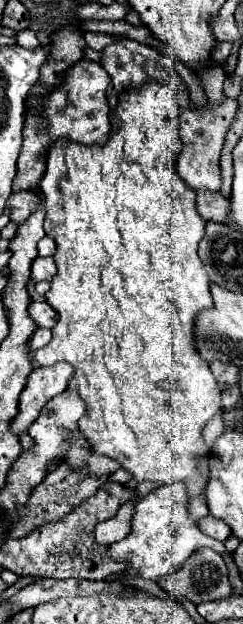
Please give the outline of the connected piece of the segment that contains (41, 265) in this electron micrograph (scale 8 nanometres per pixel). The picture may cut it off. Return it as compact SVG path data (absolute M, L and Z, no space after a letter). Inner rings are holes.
M37 257L31 265L31 279L33 281L51 281L57 273L53 257Z

